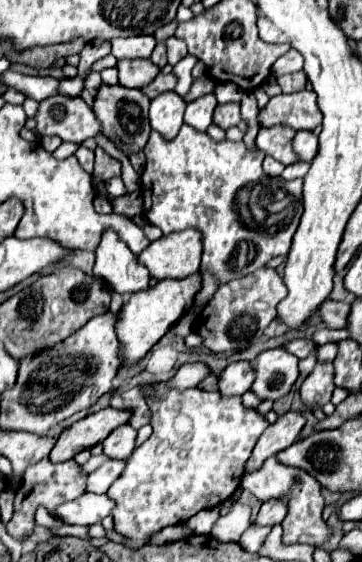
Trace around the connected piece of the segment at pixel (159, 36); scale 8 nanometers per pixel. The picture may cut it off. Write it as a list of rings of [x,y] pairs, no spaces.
[[[172,20],[170,24],[166,24],[166,26],[162,26],[162,28],[158,28],[158,30],[154,32],[154,38],[156,38],[158,42],[164,42],[164,40],[168,40],[170,36],[174,36],[174,32],[176,32],[176,28],[178,28],[178,22],[176,22],[176,20]]]

